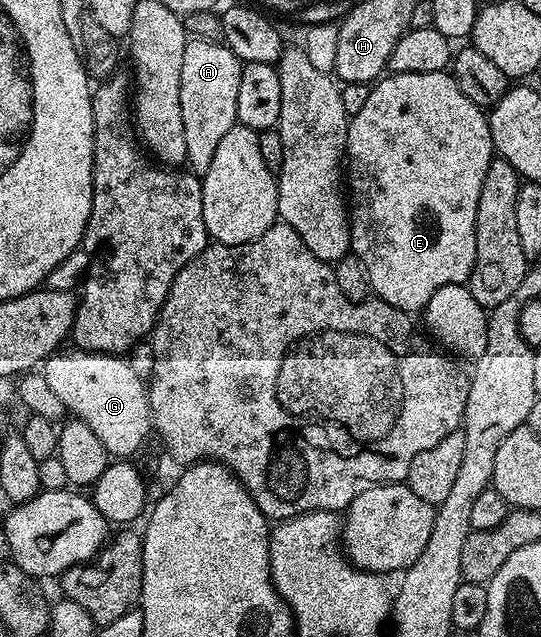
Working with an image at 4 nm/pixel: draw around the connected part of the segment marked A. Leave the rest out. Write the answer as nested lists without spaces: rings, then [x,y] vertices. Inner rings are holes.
[[[190,38],[183,49],[183,73],[179,77],[179,105],[183,109],[183,129],[187,136],[188,170],[204,177],[211,169],[211,157],[227,129],[237,123],[237,98],[242,61],[224,42]]]

